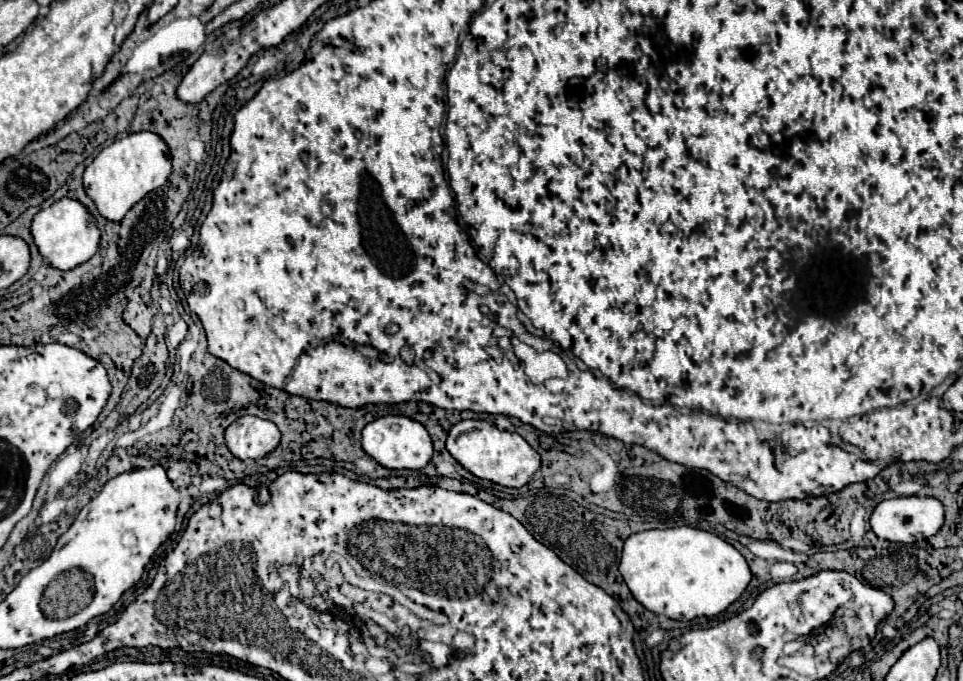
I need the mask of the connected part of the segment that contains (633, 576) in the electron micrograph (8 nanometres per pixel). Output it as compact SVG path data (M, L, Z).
M678 526L678 528L664 528L664 530L644 530L636 532L626 538L622 560L620 560L620 574L630 588L632 596L650 612L664 614L672 620L694 620L698 616L716 616L724 612L738 596L746 590L752 574L744 560L744 556L728 542L718 538L716 534L692 528L692 526Z

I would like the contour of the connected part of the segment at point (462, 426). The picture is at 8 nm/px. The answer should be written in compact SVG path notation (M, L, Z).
M462 420L454 424L446 440L446 450L474 476L508 488L522 488L540 468L540 454L520 434L498 430L488 420Z

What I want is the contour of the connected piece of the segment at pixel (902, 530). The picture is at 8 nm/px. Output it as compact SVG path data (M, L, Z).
M930 496L890 498L890 500L882 500L880 504L876 504L876 508L870 516L870 524L878 538L892 540L892 542L916 542L918 534L922 534L922 538L928 538L942 528L944 506L940 500L930 498Z

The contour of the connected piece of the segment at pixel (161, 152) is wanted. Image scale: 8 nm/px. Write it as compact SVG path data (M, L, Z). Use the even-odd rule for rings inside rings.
M136 132L114 140L92 160L92 164L84 172L84 190L94 202L100 216L104 216L110 222L118 222L148 192L164 186L170 172L172 164L162 138L152 132Z

